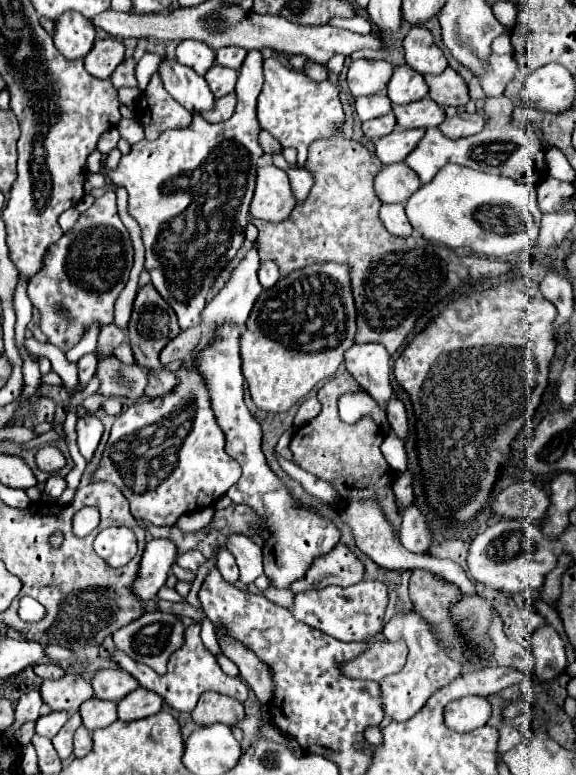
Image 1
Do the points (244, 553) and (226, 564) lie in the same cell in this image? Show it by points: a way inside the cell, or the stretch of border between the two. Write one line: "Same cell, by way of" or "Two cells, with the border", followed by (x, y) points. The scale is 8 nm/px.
Two cells, with the border (226, 547), (227, 550), (229, 550), (229, 552), (231, 552), (231, 554), (233, 554), (233, 556), (235, 557), (240, 572), (238, 584)

